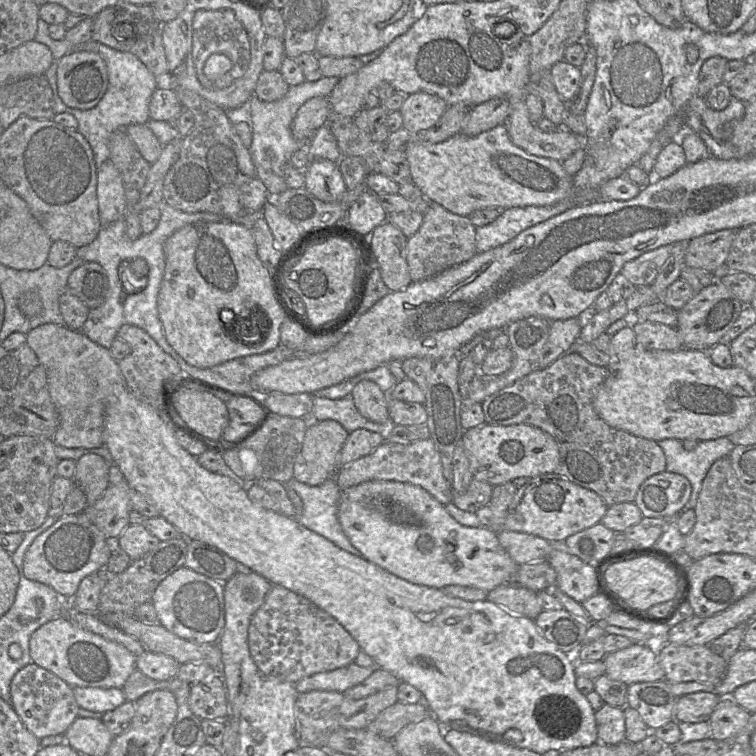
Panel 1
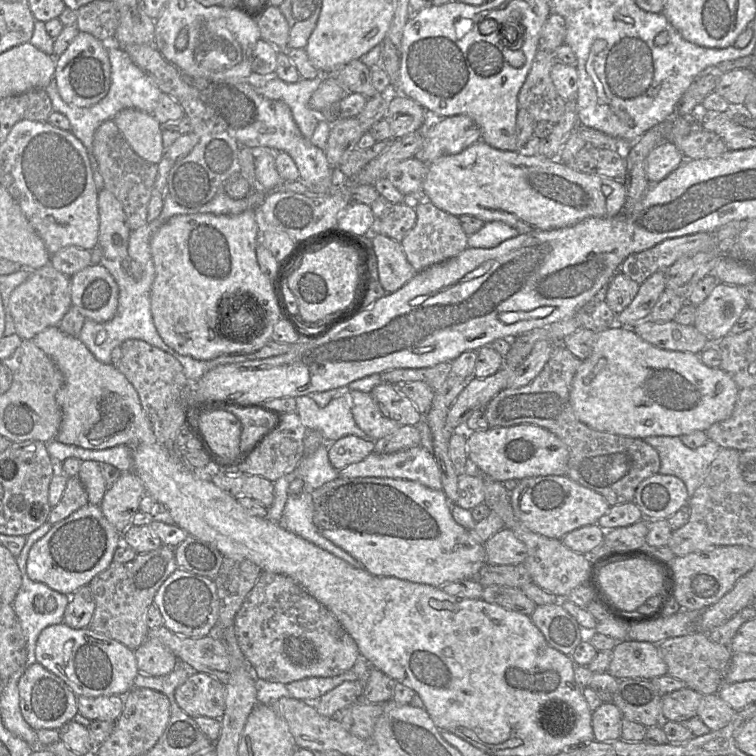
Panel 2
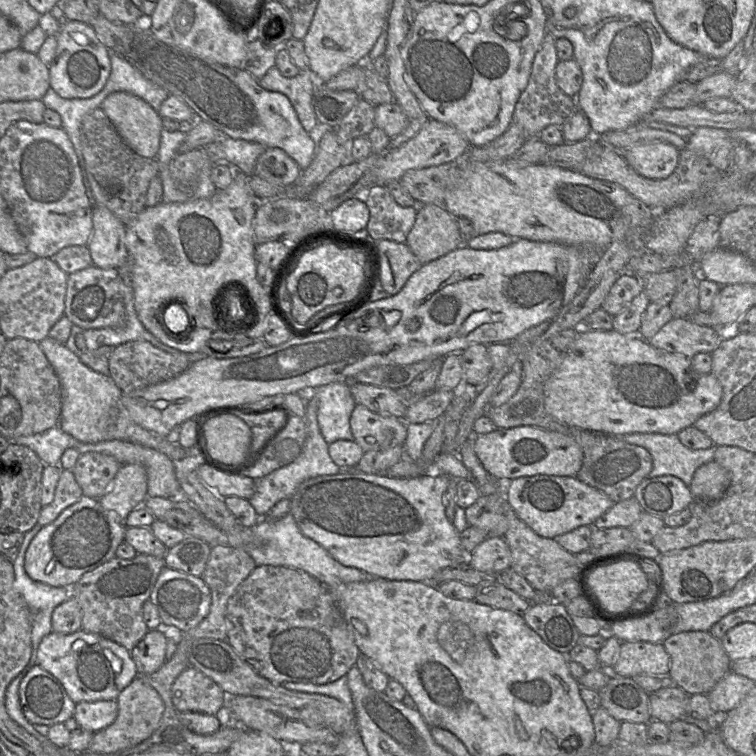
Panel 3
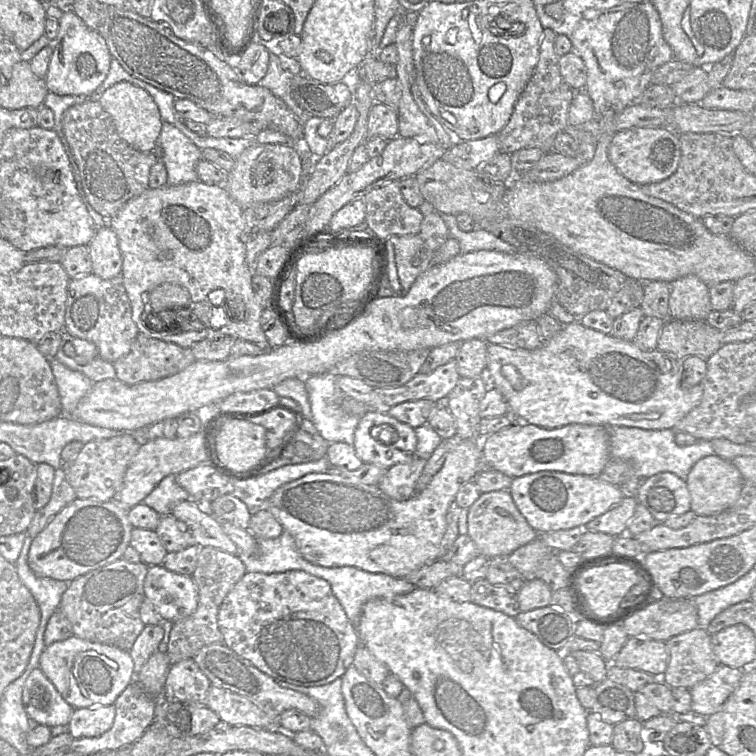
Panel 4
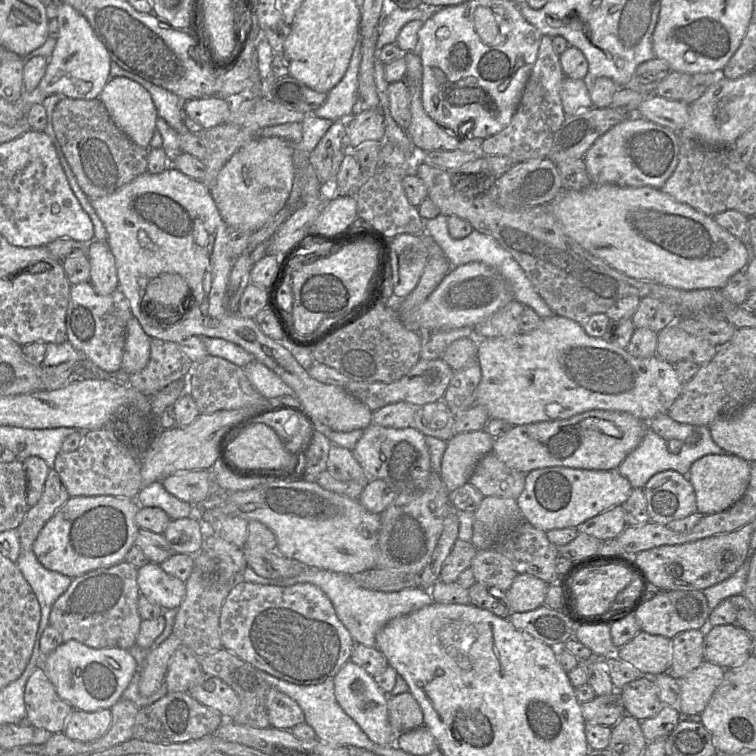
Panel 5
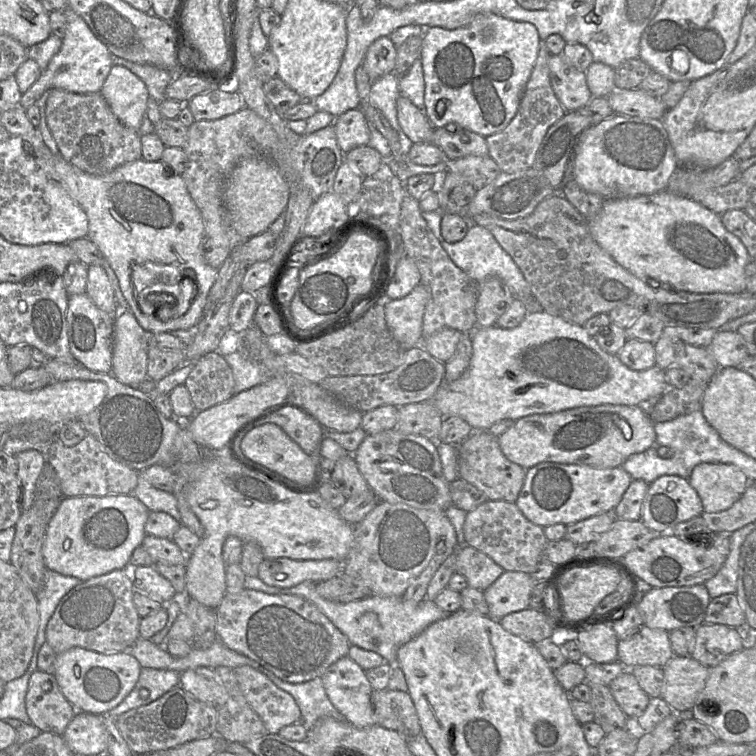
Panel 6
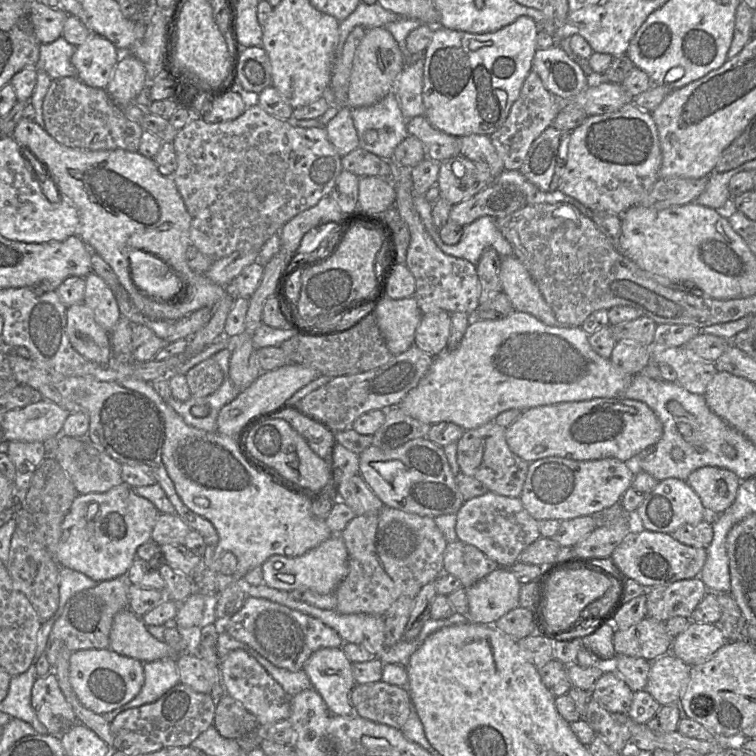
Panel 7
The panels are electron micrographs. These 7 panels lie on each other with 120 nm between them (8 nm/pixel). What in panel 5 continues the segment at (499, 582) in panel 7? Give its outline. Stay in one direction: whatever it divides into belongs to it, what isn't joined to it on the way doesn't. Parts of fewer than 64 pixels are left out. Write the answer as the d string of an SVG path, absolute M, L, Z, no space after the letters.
M517 574L510 588L505 591L506 604L511 613L531 611L544 604L547 591L548 584L540 578L529 574Z

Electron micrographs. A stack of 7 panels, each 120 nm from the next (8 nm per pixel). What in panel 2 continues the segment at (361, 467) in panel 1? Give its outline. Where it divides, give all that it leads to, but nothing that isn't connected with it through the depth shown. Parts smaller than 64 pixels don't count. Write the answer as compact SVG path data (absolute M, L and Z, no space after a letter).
M421 445L391 454L372 452L363 460L341 469L338 477L407 479L435 490L443 489L437 461L432 452Z

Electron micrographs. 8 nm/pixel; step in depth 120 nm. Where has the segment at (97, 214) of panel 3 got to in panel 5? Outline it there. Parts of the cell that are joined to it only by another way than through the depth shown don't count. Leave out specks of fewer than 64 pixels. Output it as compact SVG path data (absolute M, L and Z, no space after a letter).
M106 242L89 243L90 279L95 293L106 296L118 289L116 262Z

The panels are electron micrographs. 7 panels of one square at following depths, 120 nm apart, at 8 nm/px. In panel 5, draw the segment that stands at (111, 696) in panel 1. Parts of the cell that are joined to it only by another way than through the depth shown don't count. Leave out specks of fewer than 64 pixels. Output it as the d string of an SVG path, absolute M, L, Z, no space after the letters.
M110 709L94 712L73 710L64 726L64 734L81 742L91 742L101 738L109 729L112 721Z

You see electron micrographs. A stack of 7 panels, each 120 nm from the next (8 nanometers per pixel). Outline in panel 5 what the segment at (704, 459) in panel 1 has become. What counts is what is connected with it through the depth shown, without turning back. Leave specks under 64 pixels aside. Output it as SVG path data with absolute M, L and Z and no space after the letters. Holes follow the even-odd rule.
M659 414L649 420L648 430L641 443L624 459L619 465L617 471L620 475L628 479L632 488L643 489L648 480L655 474L672 470L687 477L692 464L707 455L725 455L727 454L712 439L710 430L707 426L693 426L682 424L672 420L667 414ZM693 433L699 434L700 441L695 446L687 443L687 438ZM669 440L680 440L682 448L678 454L672 454L667 449Z

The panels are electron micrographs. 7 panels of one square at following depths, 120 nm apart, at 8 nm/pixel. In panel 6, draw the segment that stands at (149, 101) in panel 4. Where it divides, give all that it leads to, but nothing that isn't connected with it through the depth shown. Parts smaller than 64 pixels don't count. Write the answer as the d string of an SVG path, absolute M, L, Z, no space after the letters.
M113 65L100 94L123 125L139 131L146 116L149 93L138 76L126 67Z

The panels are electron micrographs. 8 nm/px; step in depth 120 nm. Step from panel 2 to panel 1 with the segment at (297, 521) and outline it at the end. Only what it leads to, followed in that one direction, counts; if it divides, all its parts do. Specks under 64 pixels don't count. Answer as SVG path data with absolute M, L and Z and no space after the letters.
M335 476L317 486L301 483L293 477L286 485L297 492L303 501L302 514L297 520L304 527L352 555L362 557L340 525L338 507L341 489Z

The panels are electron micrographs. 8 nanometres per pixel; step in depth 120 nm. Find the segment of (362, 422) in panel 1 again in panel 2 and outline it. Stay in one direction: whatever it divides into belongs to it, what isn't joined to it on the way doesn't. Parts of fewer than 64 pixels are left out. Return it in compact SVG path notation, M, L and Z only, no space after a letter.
M349 394L334 398L325 407L319 407L310 396L296 397L296 412L308 430L317 430L323 435L325 443L347 435L371 439L354 420Z

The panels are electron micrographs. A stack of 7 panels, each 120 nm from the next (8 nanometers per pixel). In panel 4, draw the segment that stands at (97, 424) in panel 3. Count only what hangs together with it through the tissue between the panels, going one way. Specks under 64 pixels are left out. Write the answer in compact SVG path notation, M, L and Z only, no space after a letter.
M55 358L48 360L61 401L61 417L71 418L79 401L90 391L93 382L81 372L67 368Z

